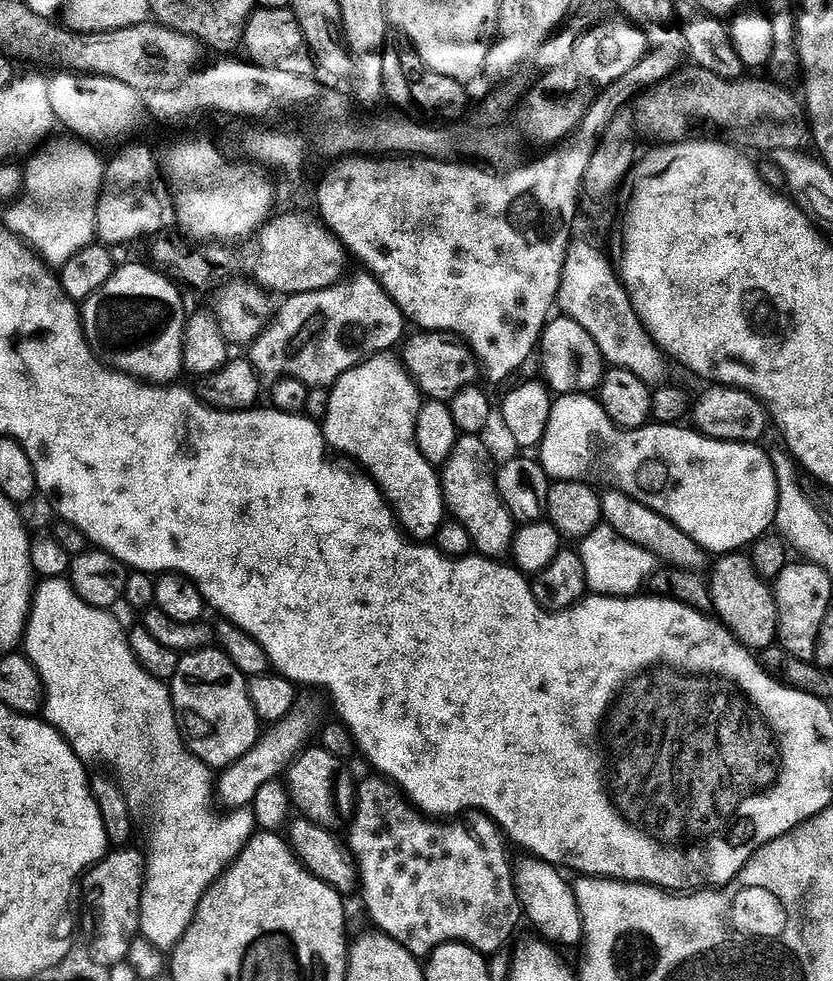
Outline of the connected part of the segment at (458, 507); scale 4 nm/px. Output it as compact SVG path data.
M461 435L457 439L450 458L442 466L440 486L444 489L445 509L470 534L473 549L489 560L499 561L511 553L518 525L498 494L492 456L482 441L480 436Z

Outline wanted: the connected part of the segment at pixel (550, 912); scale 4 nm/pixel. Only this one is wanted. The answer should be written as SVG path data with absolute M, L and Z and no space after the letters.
M524 858L514 868L516 896L526 920L537 928L543 939L561 949L572 948L584 939L584 923L580 917L580 907L576 904L576 893L571 883L564 881L564 876L555 864L547 864L539 858Z

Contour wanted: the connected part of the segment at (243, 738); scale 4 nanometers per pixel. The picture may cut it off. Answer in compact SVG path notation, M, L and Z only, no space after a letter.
M209 646L181 655L170 691L188 750L209 768L228 768L245 756L259 739L262 721L249 700L246 677L219 647Z

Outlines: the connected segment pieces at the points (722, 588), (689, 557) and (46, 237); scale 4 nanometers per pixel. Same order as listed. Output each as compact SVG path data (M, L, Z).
M744 554L721 555L710 579L710 604L719 623L732 637L753 653L763 653L777 643L776 597L766 580L756 572L751 559Z
M616 489L605 491L601 497L601 502L603 521L620 537L626 538L632 544L640 544L640 546L644 545L645 542L650 542L650 552L659 559L668 560L672 564L670 566L675 569L700 572L700 569L705 566L706 560L708 560L707 553L692 538L656 511Z
M79 138L67 139L53 139L43 145L44 152L35 153L37 156L26 164L24 191L20 199L7 209L7 212L9 211L6 217L8 229L16 233L25 244L35 249L40 259L49 266L59 266L70 262L70 258L74 258L78 250L82 250L97 239L96 207L100 191L104 188L106 164L105 161L100 161L100 156L96 153L99 151L91 143Z

